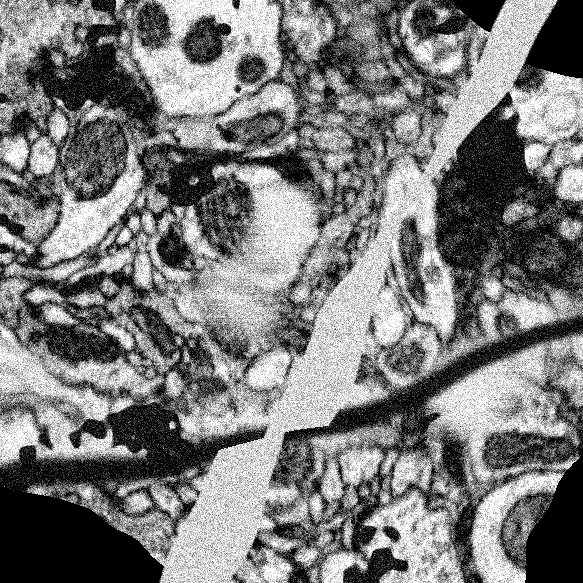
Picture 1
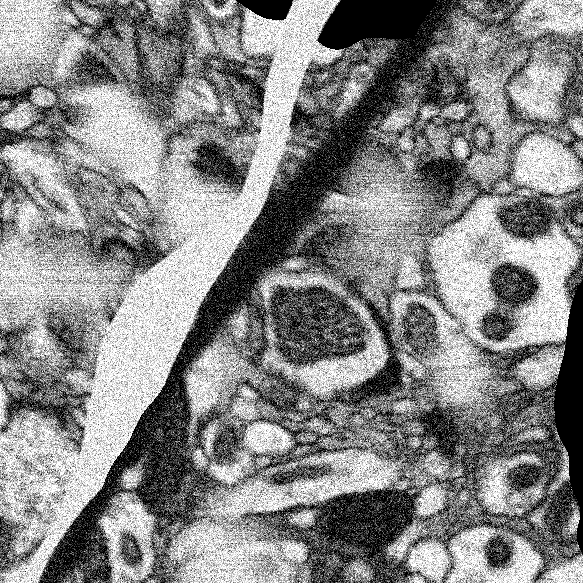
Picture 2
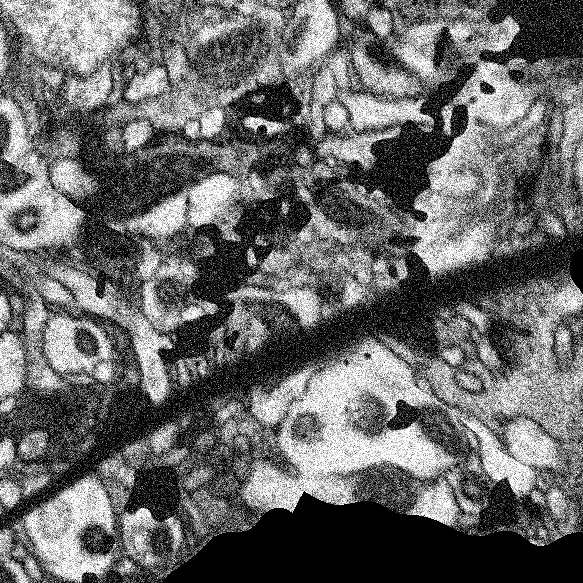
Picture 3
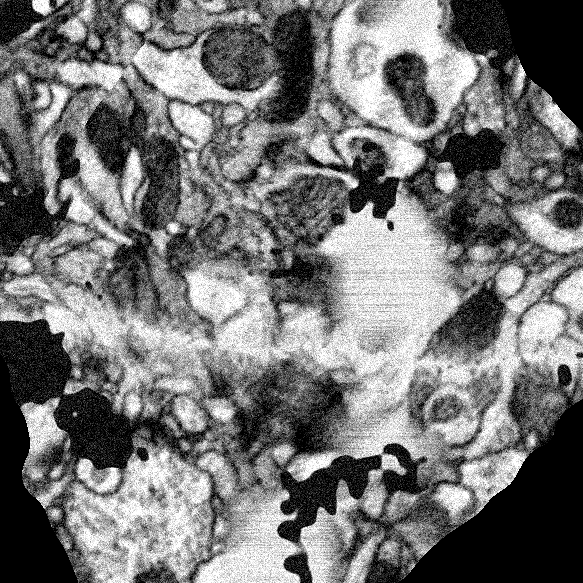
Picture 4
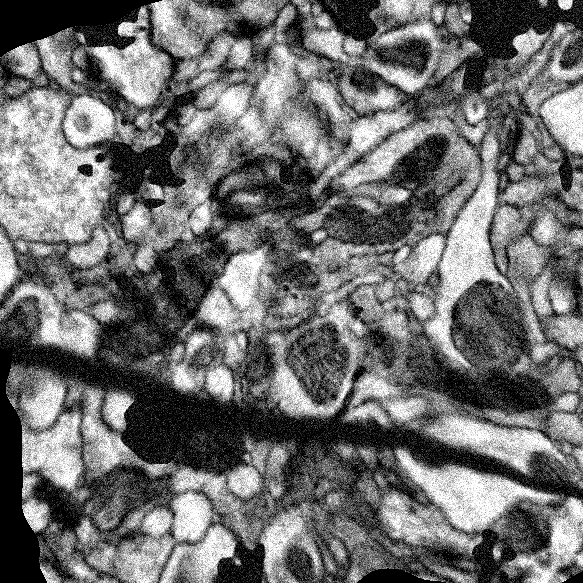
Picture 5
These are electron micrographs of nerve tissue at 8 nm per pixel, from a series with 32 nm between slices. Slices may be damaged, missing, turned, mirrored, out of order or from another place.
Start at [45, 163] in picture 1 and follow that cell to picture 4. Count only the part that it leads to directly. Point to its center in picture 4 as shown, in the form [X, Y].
[225, 2]

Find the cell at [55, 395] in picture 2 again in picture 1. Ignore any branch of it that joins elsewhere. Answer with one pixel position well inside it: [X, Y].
[349, 532]

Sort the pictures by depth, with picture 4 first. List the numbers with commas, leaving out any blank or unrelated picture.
4, 5, 2, 3, 1

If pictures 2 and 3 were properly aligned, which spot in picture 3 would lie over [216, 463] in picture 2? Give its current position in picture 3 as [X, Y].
[155, 287]

